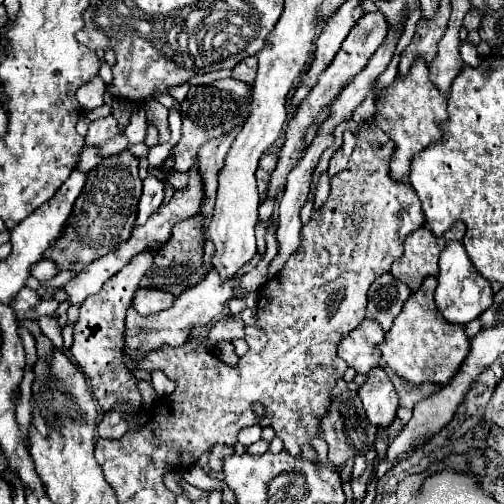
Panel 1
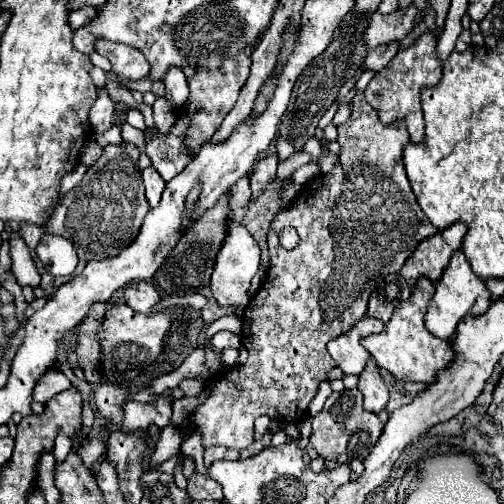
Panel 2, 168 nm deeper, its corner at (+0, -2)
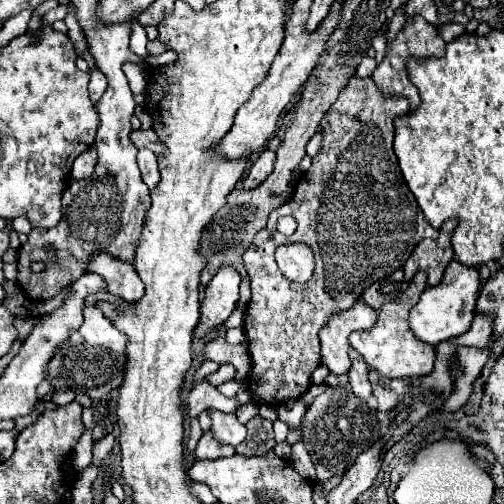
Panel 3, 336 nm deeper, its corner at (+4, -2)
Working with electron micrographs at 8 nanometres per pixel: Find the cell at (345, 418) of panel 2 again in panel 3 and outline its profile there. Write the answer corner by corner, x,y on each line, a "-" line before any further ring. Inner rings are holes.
349,386
327,388
319,394
301,420
301,432
305,448
317,470
317,482
325,482
331,476
343,476
343,472
355,464
355,458
383,436
377,412
359,400

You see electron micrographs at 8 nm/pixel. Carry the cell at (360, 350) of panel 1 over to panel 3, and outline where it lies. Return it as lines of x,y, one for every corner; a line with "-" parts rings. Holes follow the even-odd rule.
357,300
355,306
341,314
333,314
329,324
319,330
321,342
321,364
327,366
333,374
347,374
351,368
349,362
349,334
353,330
371,330
377,322
377,312
371,310
363,300

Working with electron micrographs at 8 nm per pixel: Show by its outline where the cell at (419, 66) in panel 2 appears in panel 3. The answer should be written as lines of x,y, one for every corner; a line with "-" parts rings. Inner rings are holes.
413,16
411,20
407,20
407,24
403,26
403,30
397,34
397,38
395,40
391,40
391,42
387,42
387,52
385,52
385,58
383,58
383,62
379,62
377,64
377,68
375,68
375,72
373,72
373,80
375,80
375,84
379,86
379,90
385,94
385,96
405,96
409,102
411,102
411,110
415,110
417,106
419,106
419,92
417,92
417,88
409,82
409,78
407,78
407,70
405,70
405,62
409,60
409,58
413,58
413,56
425,56
425,58
429,58
429,56
443,56
445,54
445,42
443,42
443,38
439,36
439,32
437,32
437,28
435,26
431,26
431,24
427,24
421,16

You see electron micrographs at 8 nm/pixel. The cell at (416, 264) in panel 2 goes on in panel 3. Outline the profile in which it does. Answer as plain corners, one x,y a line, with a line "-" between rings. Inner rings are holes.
439,236
437,240
425,238
417,244
415,252
411,254
411,258
403,266
405,280
413,278
415,268
417,268
415,262
421,262
419,266
427,274
429,286
437,286
451,260
453,260
453,248
451,248
451,242
449,242
449,236

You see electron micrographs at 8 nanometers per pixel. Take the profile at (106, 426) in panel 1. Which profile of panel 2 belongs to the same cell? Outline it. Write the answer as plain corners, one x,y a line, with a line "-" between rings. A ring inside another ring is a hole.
85,440
85,444
81,446
81,450
79,450
79,454
83,456
83,464
87,466
87,468
91,468
93,466
93,462
97,462
101,456
103,456
103,452
105,452
105,442
103,440

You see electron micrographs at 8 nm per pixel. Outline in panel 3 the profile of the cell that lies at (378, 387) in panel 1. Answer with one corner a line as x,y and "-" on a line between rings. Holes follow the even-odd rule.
353,348
349,350
349,358
351,358
351,368
349,368
349,384
351,384
351,390
355,392
355,396
359,396
361,400
367,400
371,396
371,384
369,384
369,378
367,378
367,364
365,360
359,356
359,352
355,352

